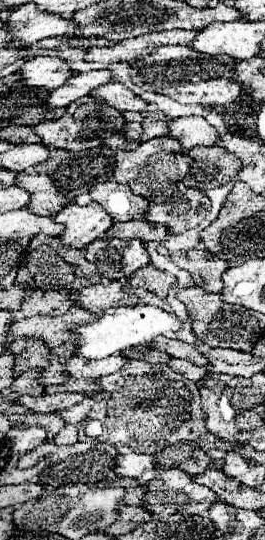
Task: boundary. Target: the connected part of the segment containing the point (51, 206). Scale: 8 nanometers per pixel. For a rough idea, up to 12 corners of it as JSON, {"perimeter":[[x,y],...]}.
{"perimeter":[[22,173],[16,185],[32,193],[26,209],[52,217],[74,199],[54,191],[46,175]]}

